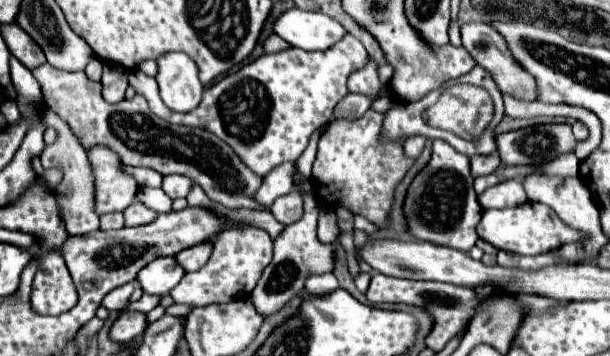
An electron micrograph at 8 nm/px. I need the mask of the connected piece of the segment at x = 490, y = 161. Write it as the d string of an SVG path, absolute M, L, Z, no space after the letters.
M497 152L493 156L473 156L471 158L471 174L473 178L477 176L487 176L489 172L495 172L495 168L501 164Z

